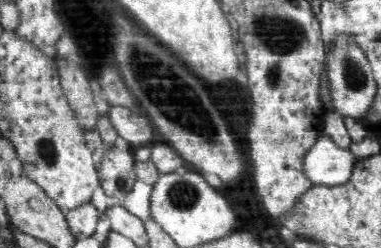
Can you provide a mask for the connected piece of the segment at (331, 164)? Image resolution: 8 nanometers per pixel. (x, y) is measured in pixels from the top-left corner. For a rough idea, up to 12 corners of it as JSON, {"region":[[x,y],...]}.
{"region":[[323,131],[303,167],[313,185],[350,181],[356,159]]}

